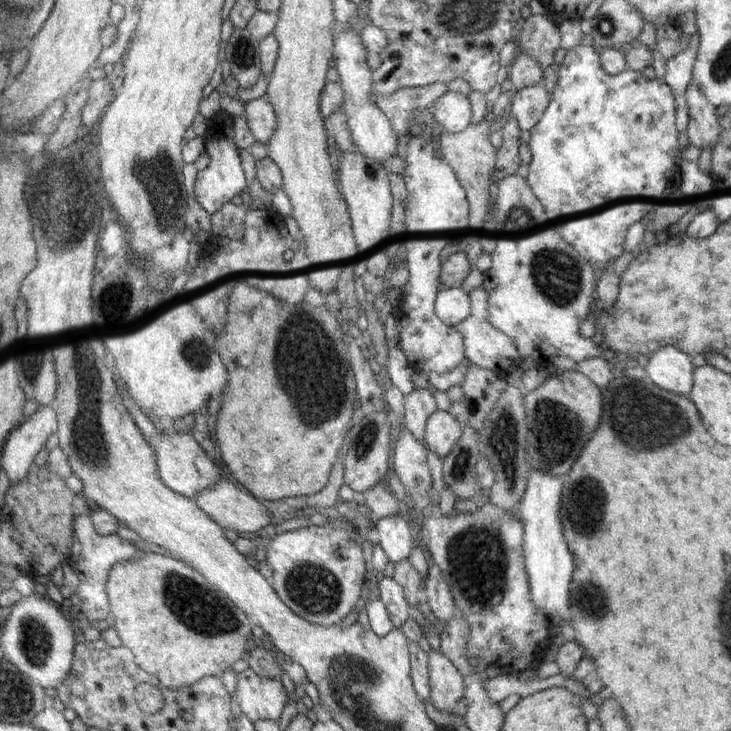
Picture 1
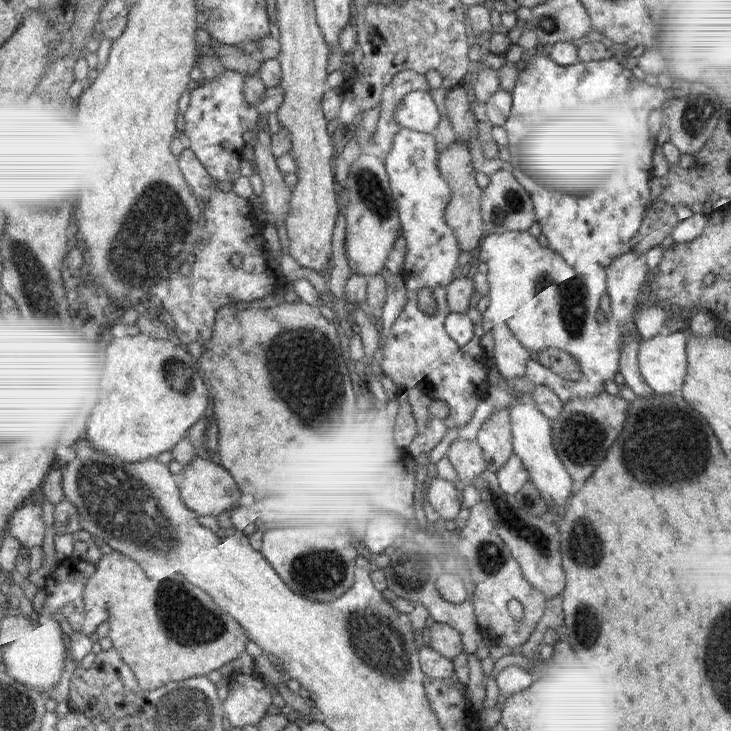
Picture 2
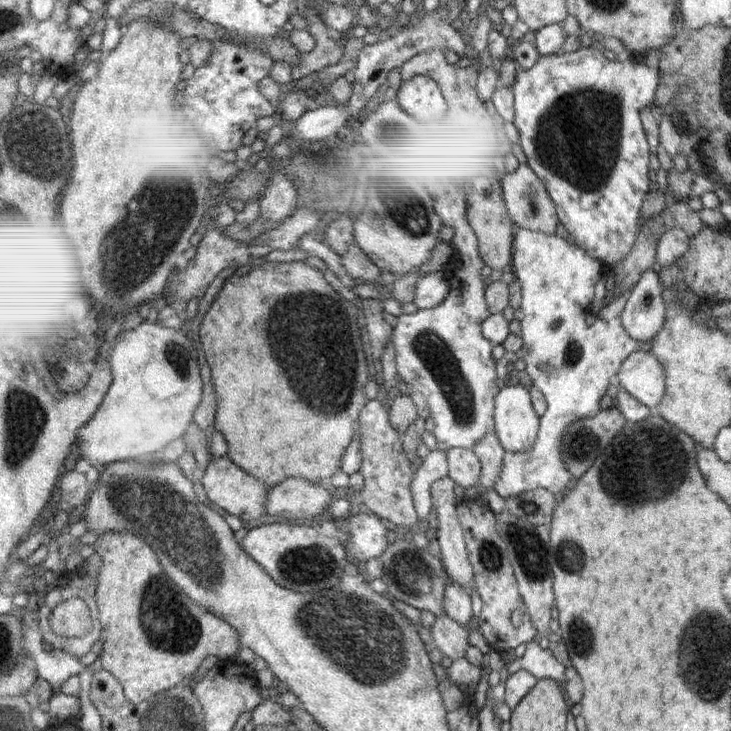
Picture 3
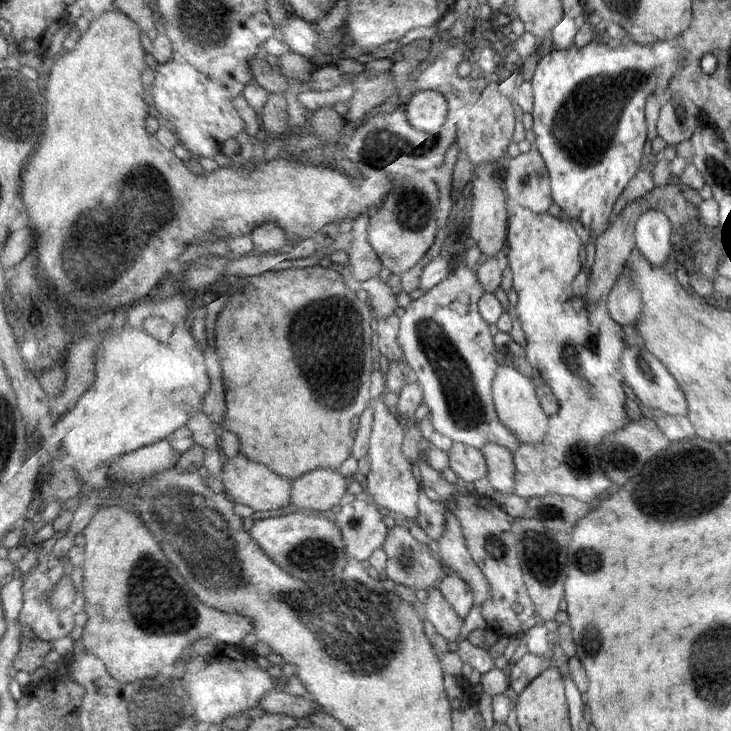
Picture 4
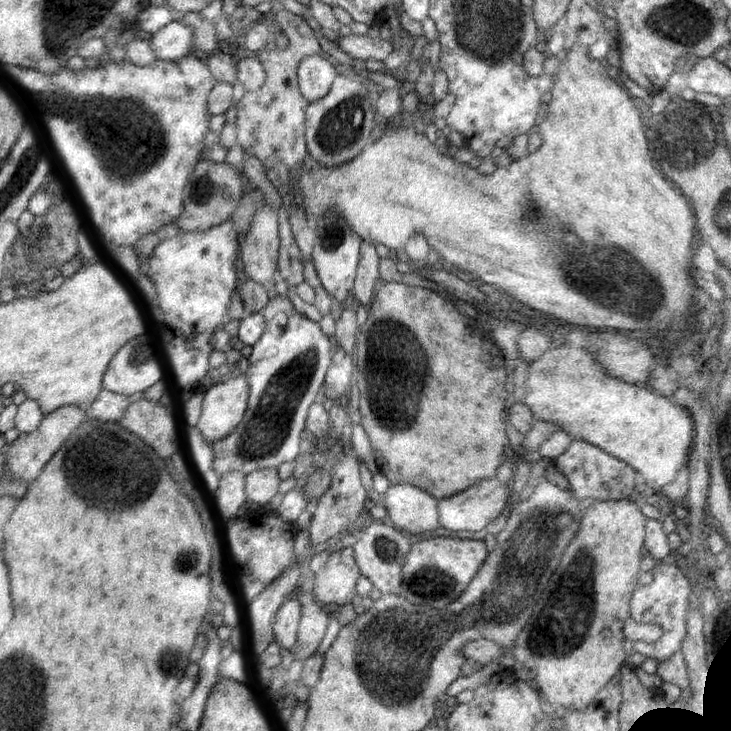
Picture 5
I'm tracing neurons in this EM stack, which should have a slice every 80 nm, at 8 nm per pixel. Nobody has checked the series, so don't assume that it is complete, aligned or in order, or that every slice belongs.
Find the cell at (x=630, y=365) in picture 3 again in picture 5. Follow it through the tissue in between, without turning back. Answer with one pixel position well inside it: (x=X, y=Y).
(x=138, y=366)

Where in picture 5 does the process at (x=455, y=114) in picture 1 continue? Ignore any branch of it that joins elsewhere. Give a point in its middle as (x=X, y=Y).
(x=315, y=75)

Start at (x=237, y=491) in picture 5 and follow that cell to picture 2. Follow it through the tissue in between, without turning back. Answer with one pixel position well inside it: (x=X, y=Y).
(x=494, y=437)

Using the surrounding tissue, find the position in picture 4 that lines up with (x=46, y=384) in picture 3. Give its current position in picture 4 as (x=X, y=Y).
(x=20, y=385)

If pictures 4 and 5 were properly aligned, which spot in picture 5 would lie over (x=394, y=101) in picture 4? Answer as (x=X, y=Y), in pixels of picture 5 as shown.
(x=341, y=75)

